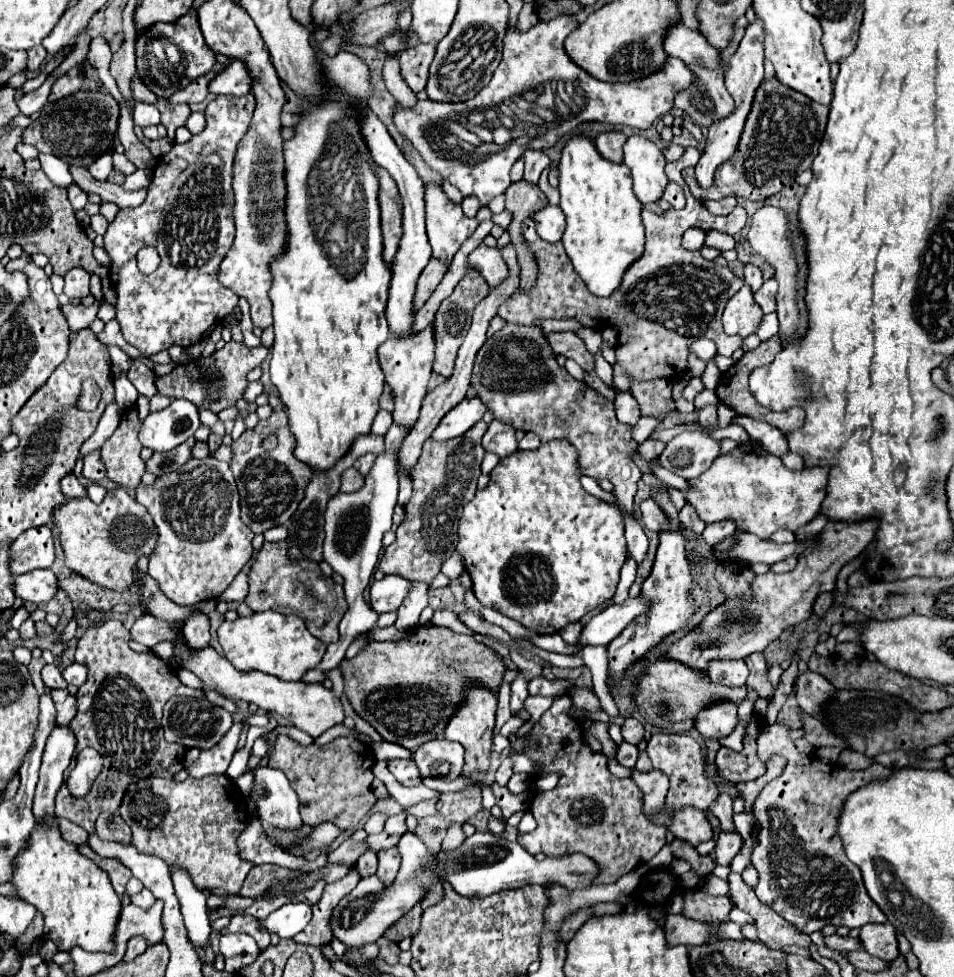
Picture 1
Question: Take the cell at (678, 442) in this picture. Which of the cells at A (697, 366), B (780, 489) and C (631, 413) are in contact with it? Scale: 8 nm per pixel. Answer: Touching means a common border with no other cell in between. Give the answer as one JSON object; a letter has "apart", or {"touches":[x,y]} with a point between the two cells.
{"A":"apart","B":{"touches":[705,469]},"C":"apart"}

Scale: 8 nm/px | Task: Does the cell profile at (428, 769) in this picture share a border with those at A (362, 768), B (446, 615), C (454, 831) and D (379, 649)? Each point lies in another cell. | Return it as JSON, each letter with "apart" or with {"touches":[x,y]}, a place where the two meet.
{"A":"apart","B":"apart","C":"apart","D":{"touches":[425,743]}}

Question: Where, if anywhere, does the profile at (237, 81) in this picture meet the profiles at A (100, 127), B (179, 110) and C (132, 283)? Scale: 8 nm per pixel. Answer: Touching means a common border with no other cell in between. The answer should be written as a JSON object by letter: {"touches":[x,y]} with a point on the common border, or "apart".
{"A":"apart","B":"apart","C":{"touches":[232,94]}}

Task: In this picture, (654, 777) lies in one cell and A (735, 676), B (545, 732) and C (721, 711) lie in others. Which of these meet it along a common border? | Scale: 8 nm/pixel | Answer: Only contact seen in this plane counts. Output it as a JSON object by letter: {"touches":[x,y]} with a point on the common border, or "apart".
{"A":"apart","B":{"touches":[642,796]},"C":"apart"}

